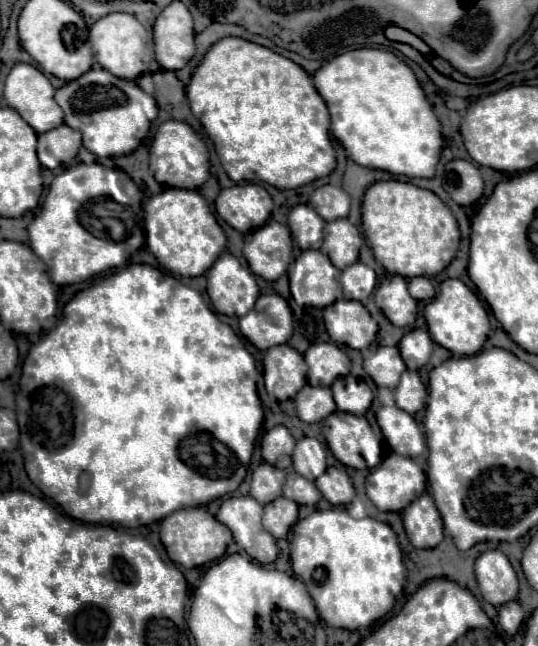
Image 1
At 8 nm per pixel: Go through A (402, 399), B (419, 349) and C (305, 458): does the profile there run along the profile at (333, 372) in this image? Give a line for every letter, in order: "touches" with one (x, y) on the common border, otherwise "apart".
A: apart
B: apart
C: apart

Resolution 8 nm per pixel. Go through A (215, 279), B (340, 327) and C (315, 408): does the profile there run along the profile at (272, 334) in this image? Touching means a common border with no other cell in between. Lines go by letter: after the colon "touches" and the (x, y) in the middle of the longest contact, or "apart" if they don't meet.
A: touches (252, 307)
B: apart
C: apart

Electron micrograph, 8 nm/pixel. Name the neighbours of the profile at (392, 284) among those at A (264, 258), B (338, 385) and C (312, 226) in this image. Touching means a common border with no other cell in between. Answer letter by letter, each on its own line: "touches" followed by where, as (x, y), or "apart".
A: apart
B: apart
C: apart

